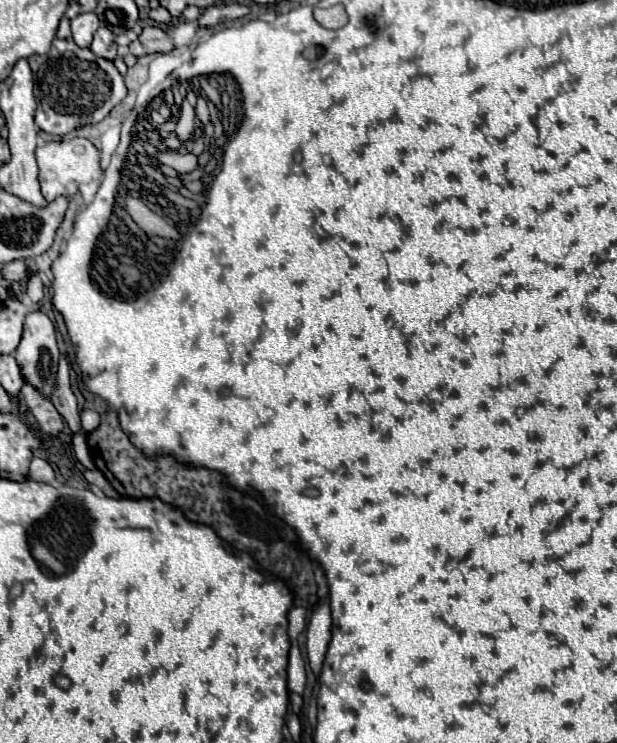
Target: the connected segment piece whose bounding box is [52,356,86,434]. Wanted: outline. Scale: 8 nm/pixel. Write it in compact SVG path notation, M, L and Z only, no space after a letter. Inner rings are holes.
M62 356L60 358L60 368L58 368L58 380L56 380L56 392L54 392L54 396L52 396L52 402L54 402L54 406L58 408L58 412L60 412L60 416L64 418L64 422L70 426L70 430L72 432L82 432L82 434L86 434L84 430L82 430L82 426L80 426L80 416L78 416L78 404L76 404L76 396L74 396L74 392L72 392L72 388L70 388L70 366L68 366L68 360Z

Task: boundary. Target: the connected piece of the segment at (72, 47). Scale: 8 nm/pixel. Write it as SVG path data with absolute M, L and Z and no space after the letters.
M54 38L52 50L46 56L28 58L36 82L36 124L48 134L64 136L76 128L96 124L126 98L124 76L110 60L96 58L90 48L80 48L72 38Z

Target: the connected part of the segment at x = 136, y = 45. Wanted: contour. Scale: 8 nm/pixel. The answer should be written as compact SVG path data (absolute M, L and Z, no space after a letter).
M146 26L142 34L130 44L130 52L134 56L144 56L152 52L170 52L170 50L172 50L170 36L158 26Z

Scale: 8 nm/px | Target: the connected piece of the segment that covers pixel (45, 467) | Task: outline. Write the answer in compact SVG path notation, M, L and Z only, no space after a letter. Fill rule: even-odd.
M32 458L30 462L30 474L28 474L32 480L38 480L38 482L46 482L50 484L54 480L54 470L50 468L50 464L42 458Z

